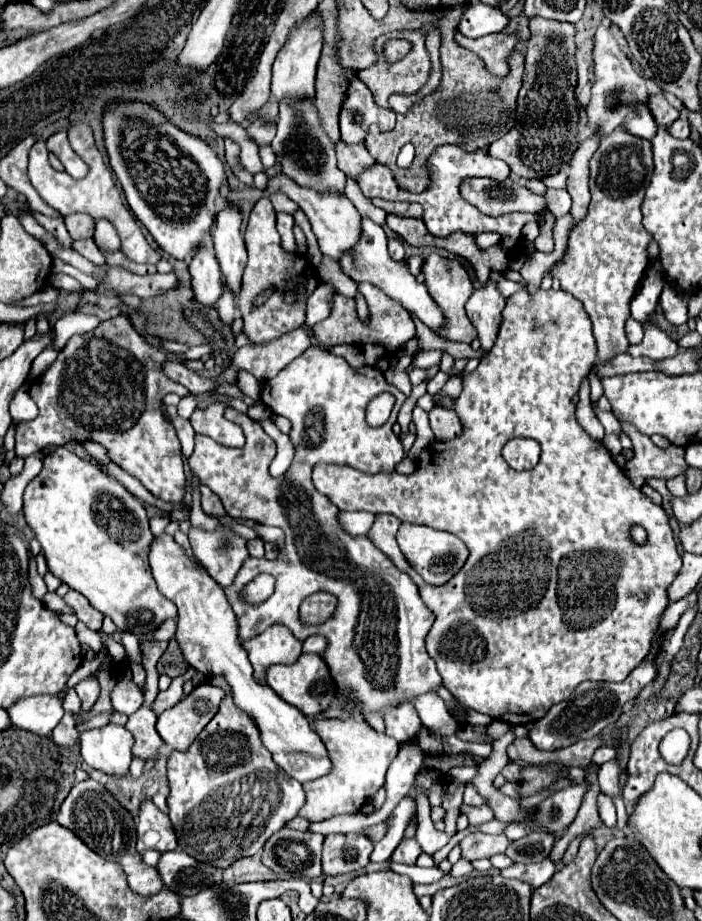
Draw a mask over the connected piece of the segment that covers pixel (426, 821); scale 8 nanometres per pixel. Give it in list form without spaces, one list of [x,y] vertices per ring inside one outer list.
[[[420,790],[418,791],[416,813],[419,826],[417,826],[415,838],[417,838],[417,842],[421,844],[421,850],[423,850],[425,854],[433,854],[433,852],[437,852],[439,848],[443,848],[443,846],[451,840],[451,836],[449,836],[447,832],[435,830],[433,820],[431,820],[430,816],[431,806],[429,800]]]

